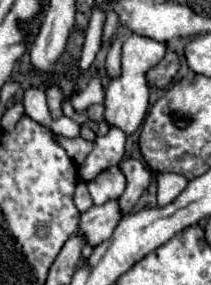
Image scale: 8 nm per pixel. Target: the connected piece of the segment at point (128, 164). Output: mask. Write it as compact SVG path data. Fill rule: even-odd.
M125 158L121 164L119 164L119 170L125 174L127 178L127 188L125 192L119 196L119 208L121 208L121 214L131 214L133 212L133 206L137 204L139 196L145 192L145 188L149 186L151 182L151 170L135 160L135 158Z

